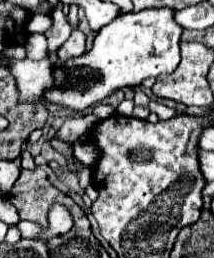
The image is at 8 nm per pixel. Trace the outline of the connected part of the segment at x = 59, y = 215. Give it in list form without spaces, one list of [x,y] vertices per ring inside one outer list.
[[[54,205],[50,209],[46,237],[56,237],[56,235],[62,235],[64,231],[70,231],[70,229],[72,229],[72,217],[70,217],[68,209],[62,205]]]

